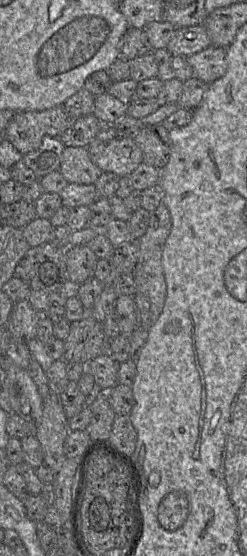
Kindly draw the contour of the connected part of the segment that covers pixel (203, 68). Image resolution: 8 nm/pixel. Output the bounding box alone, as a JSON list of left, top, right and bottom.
[187,46,228,84]

